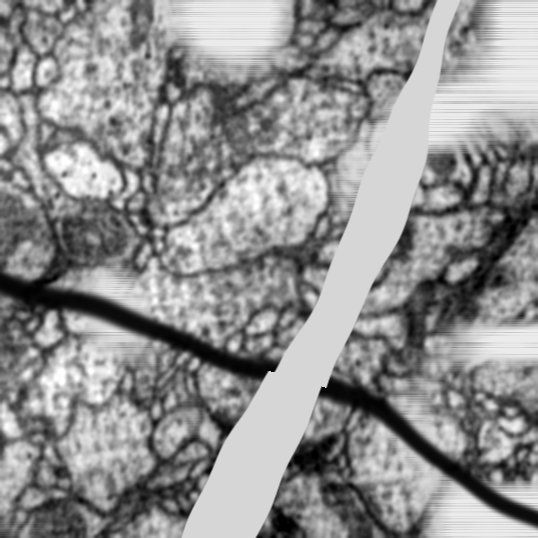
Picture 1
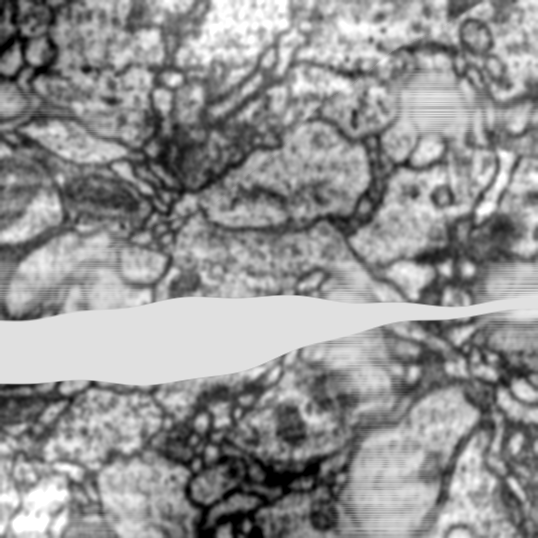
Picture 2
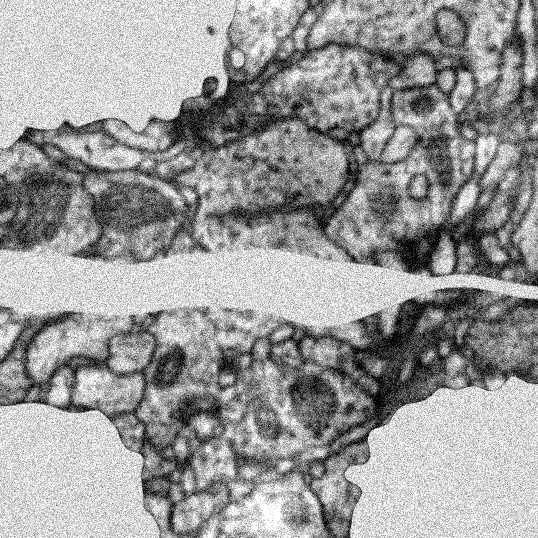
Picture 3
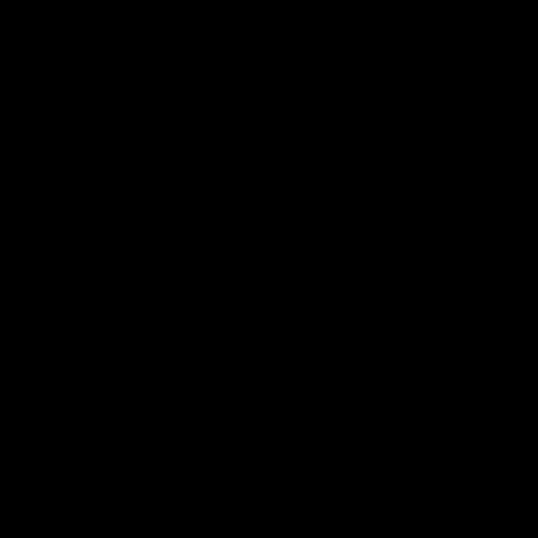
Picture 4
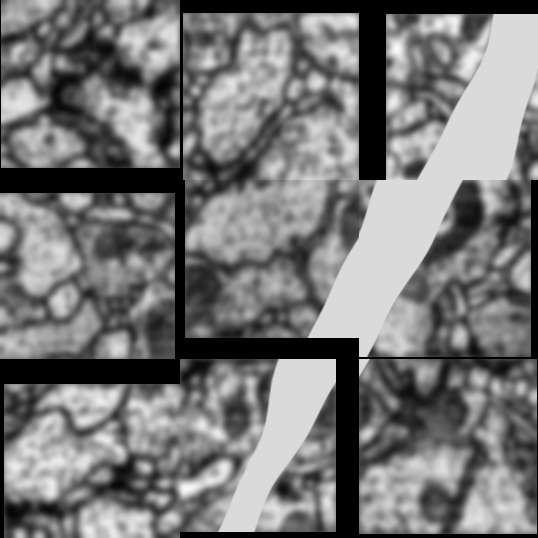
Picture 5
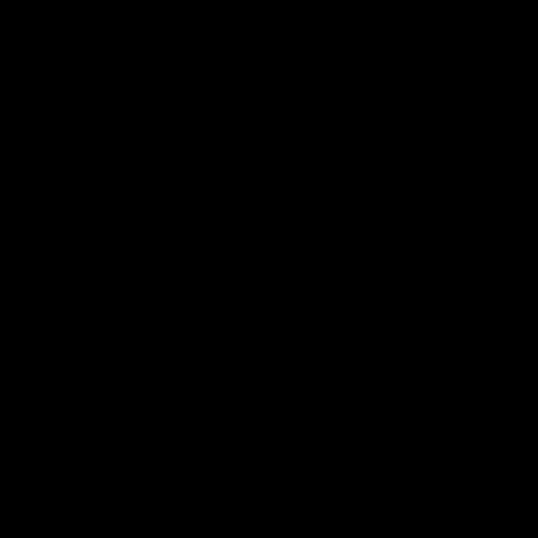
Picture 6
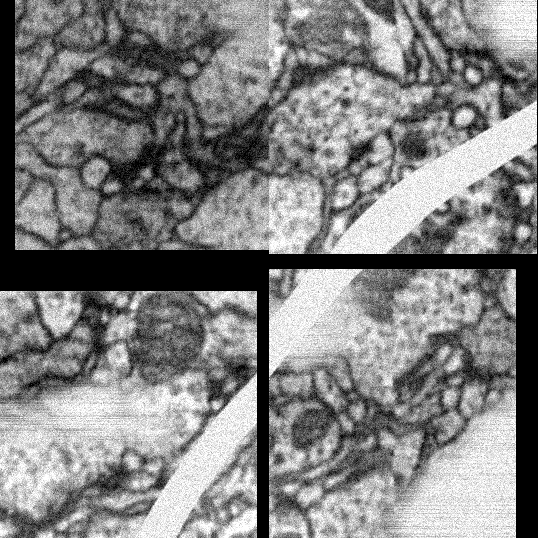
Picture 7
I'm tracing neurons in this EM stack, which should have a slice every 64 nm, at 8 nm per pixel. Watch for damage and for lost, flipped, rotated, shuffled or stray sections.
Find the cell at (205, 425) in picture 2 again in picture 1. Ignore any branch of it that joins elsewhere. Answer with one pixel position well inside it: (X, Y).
(166, 361)

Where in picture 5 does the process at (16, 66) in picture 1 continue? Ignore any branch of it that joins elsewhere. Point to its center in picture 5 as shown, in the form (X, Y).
(16, 98)

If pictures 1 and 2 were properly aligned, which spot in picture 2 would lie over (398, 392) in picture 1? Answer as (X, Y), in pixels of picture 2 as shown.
(414, 356)

